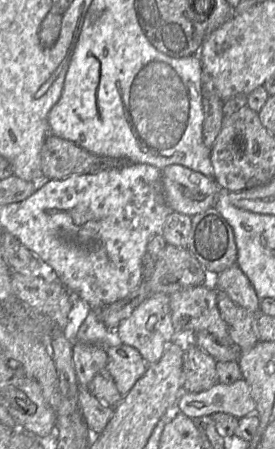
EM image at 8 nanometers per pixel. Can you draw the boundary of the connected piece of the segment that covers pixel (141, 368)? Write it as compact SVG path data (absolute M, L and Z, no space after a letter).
M116 339L106 347L106 354L105 369L112 376L120 394L125 396L144 375L147 363L136 348L121 344Z

